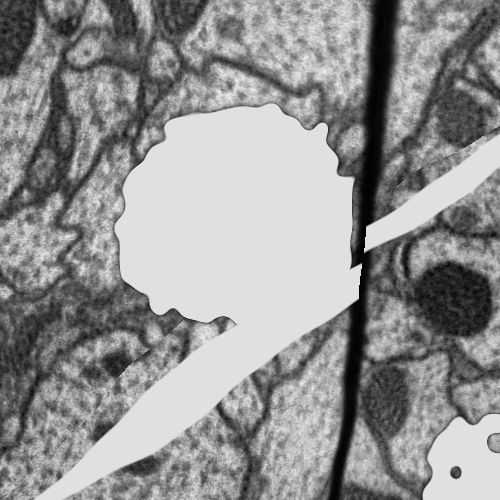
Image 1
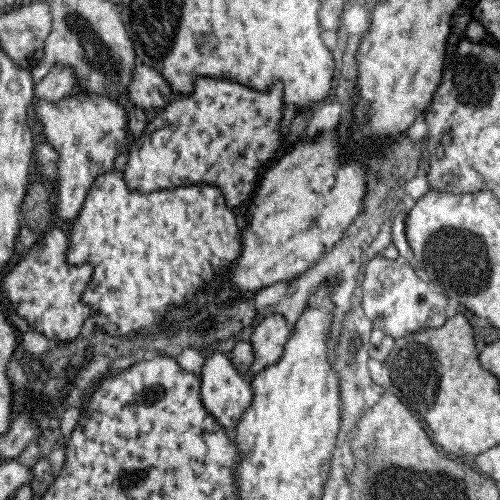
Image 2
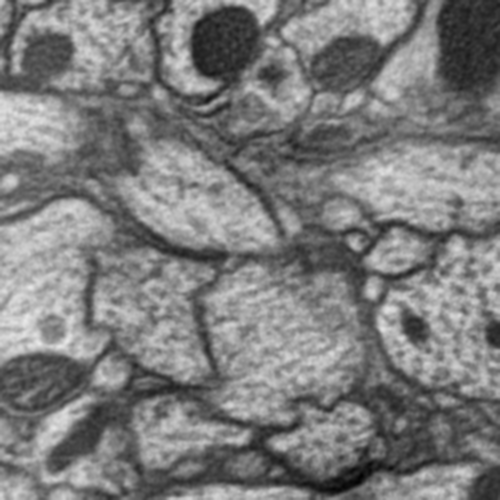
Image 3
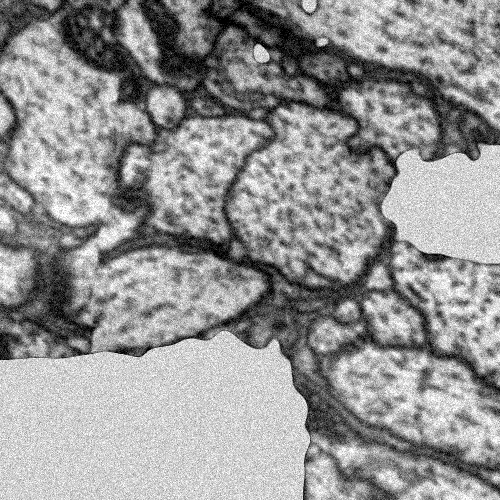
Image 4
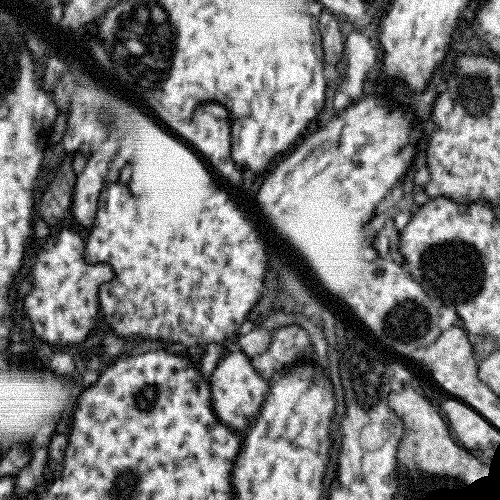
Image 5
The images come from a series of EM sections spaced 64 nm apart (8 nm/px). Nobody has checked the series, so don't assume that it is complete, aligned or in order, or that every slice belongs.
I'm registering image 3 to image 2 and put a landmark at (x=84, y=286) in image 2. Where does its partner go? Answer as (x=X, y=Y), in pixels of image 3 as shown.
(x=313, y=408)

